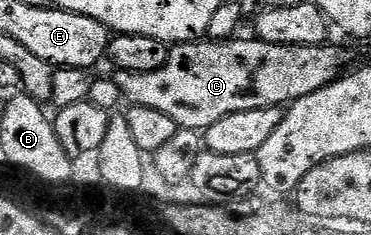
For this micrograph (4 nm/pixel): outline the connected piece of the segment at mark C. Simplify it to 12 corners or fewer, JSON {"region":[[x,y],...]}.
{"region":[[174,44],[116,70],[132,107],[176,128],[290,104],[344,74],[332,45]]}

